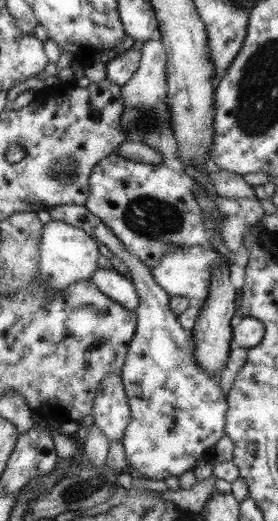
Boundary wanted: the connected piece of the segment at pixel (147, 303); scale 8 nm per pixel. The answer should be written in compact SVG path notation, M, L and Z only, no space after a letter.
M61 205L48 210L51 221L61 221L79 228L91 237L102 242L111 252L123 261L130 273L130 281L138 296L139 306L135 308L136 326L134 336L128 345L127 355L120 373L121 385L125 390L127 404L130 410L130 421L127 424L121 445L128 462L129 471L135 469L143 477L153 480L164 480L178 477L182 472L193 470L195 462L212 461L213 448L223 435L224 416L227 410L226 398L219 389L219 382L195 363L193 357L193 342L187 338L183 328L178 324L175 314L168 306L169 295L153 280L149 269L129 254L123 245L104 227L93 215L89 214L83 205Z

